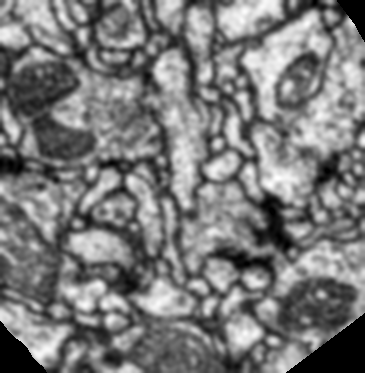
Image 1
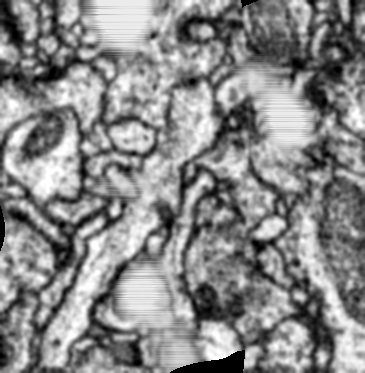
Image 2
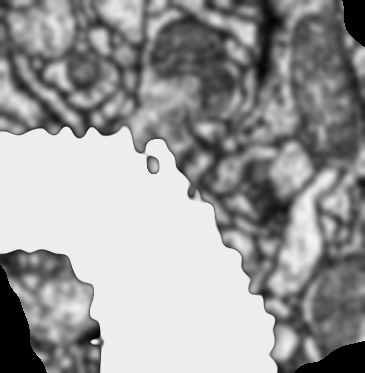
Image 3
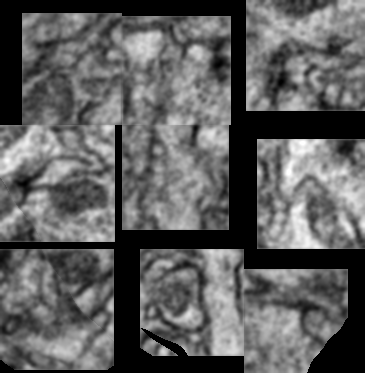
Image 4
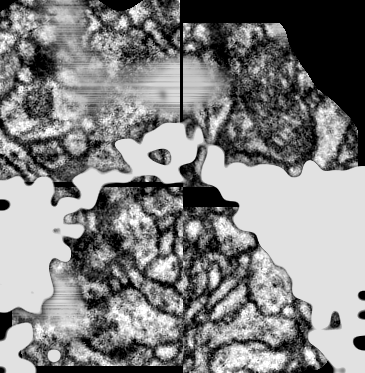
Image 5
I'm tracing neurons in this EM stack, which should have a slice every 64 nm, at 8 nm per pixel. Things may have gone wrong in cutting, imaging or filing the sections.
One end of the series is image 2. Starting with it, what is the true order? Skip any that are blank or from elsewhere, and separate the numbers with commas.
2, 4, 1, 3, 5

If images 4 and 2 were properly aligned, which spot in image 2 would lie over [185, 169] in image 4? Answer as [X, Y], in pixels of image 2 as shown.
[147, 174]

